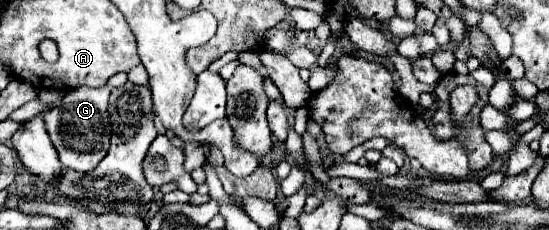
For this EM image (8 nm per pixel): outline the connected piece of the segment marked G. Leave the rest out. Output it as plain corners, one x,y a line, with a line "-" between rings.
106,84
104,88
80,86
72,92
68,92
66,98
62,98
60,106
56,106
44,114
46,130
54,142
54,148
58,150
60,162
66,168
86,174
86,172
92,172
100,164
100,160
108,154
110,136
112,136
110,116
106,110
110,90
112,90
110,84

